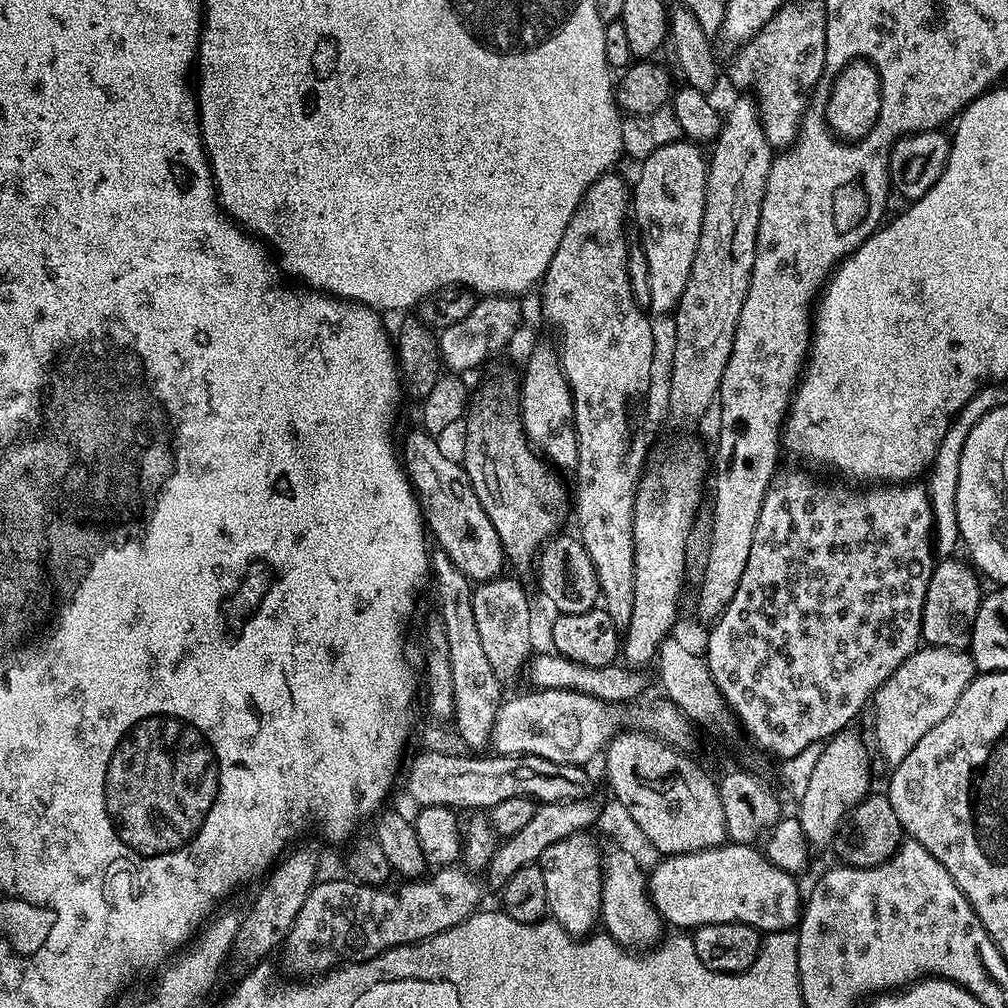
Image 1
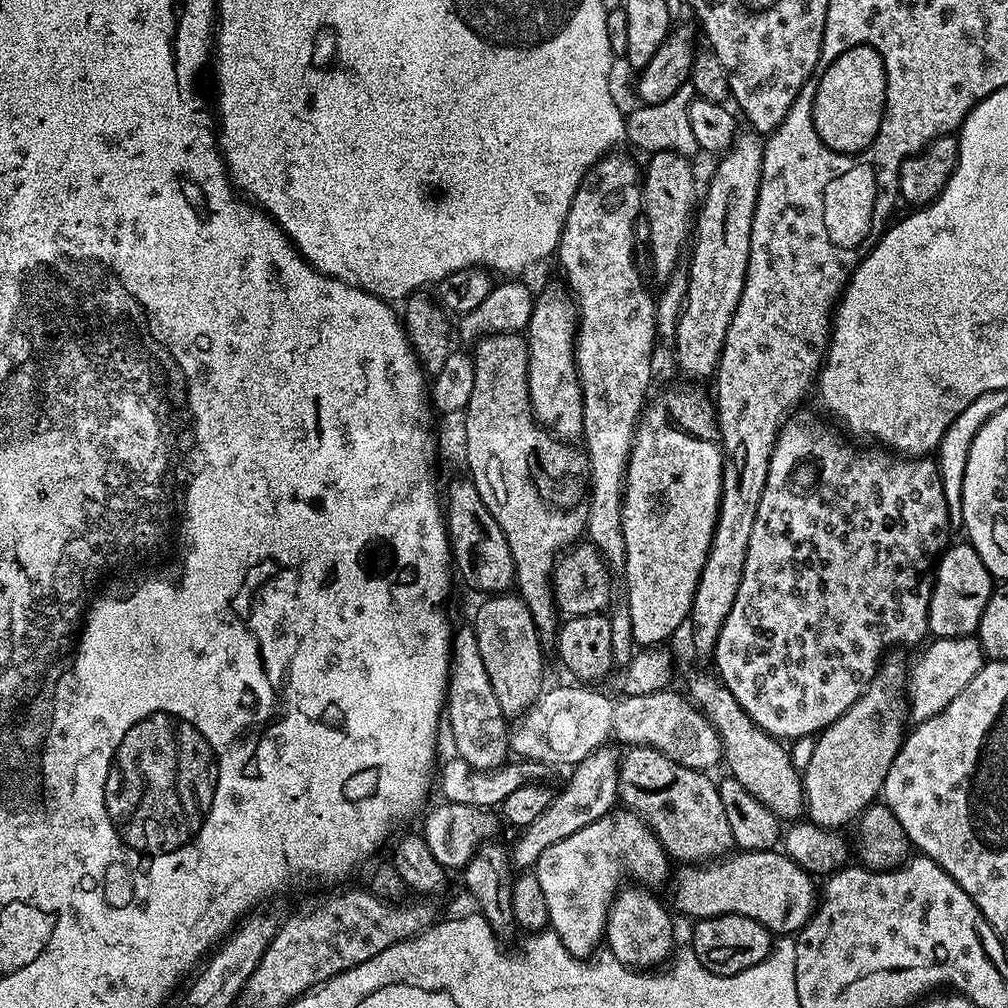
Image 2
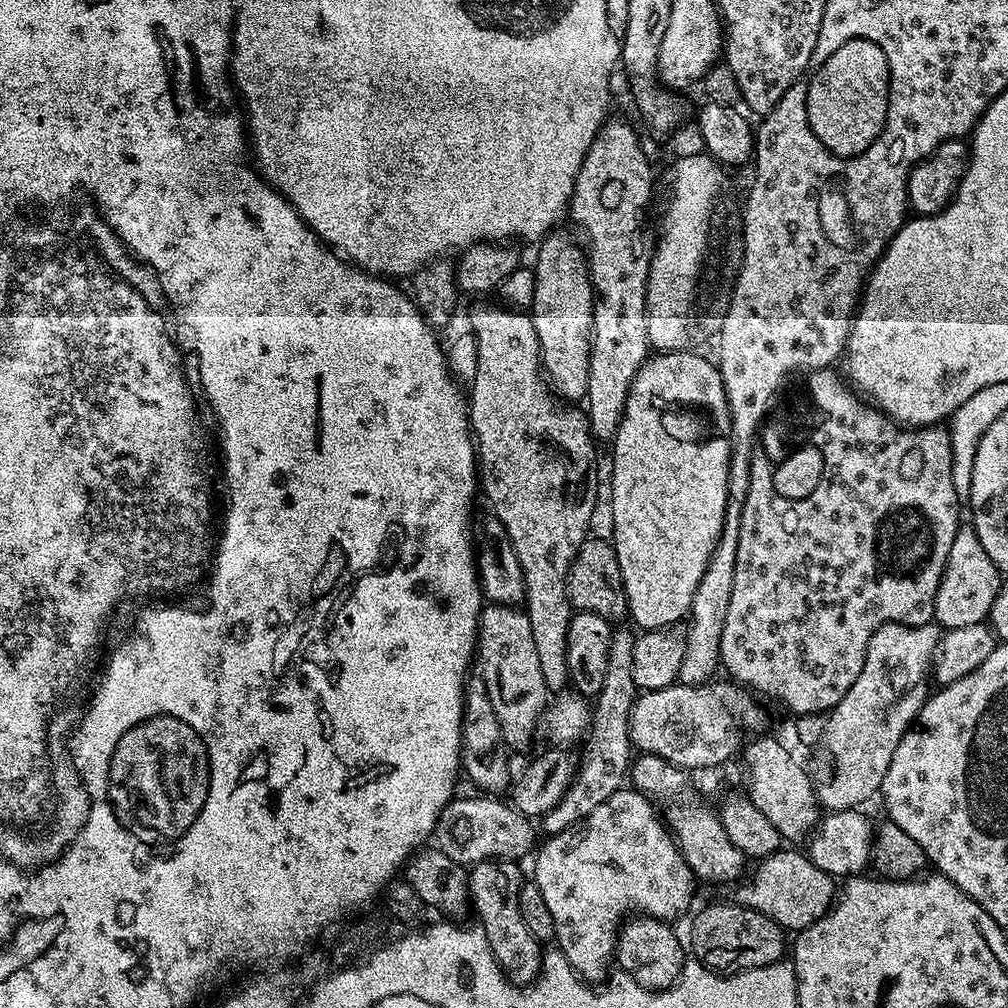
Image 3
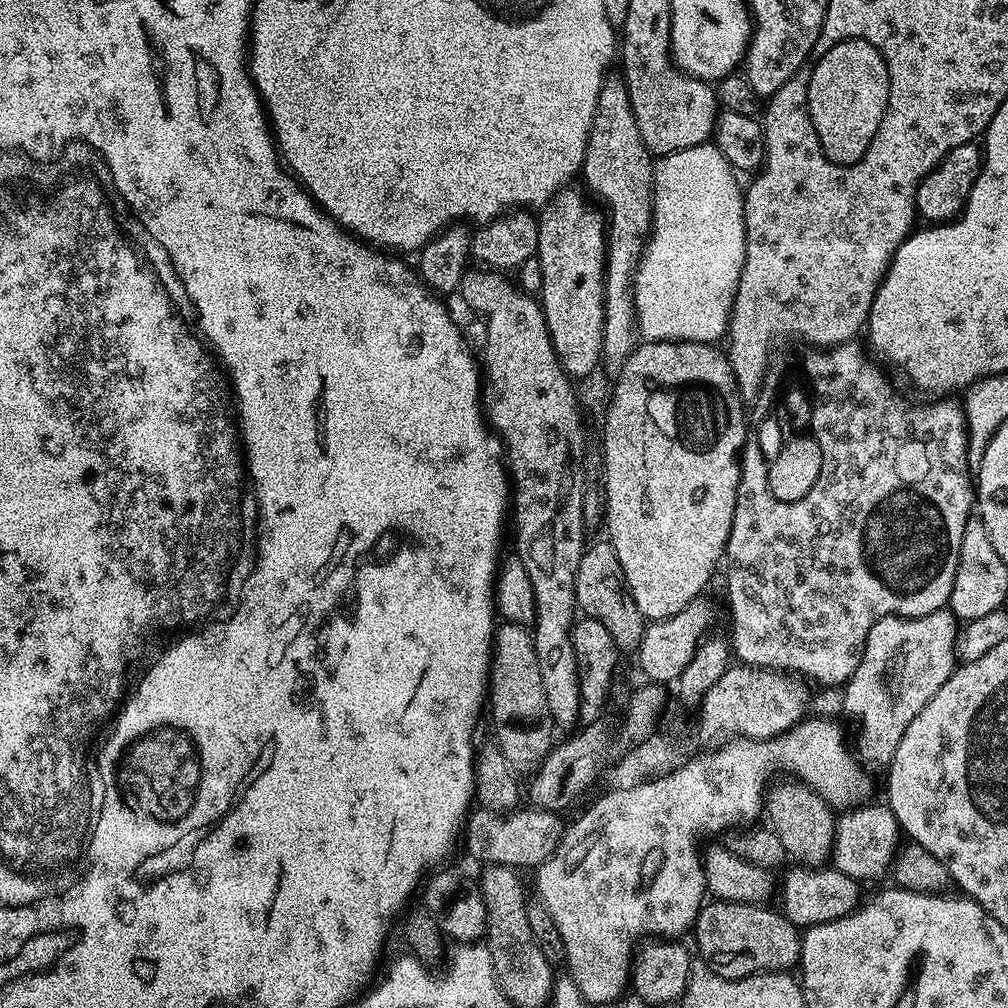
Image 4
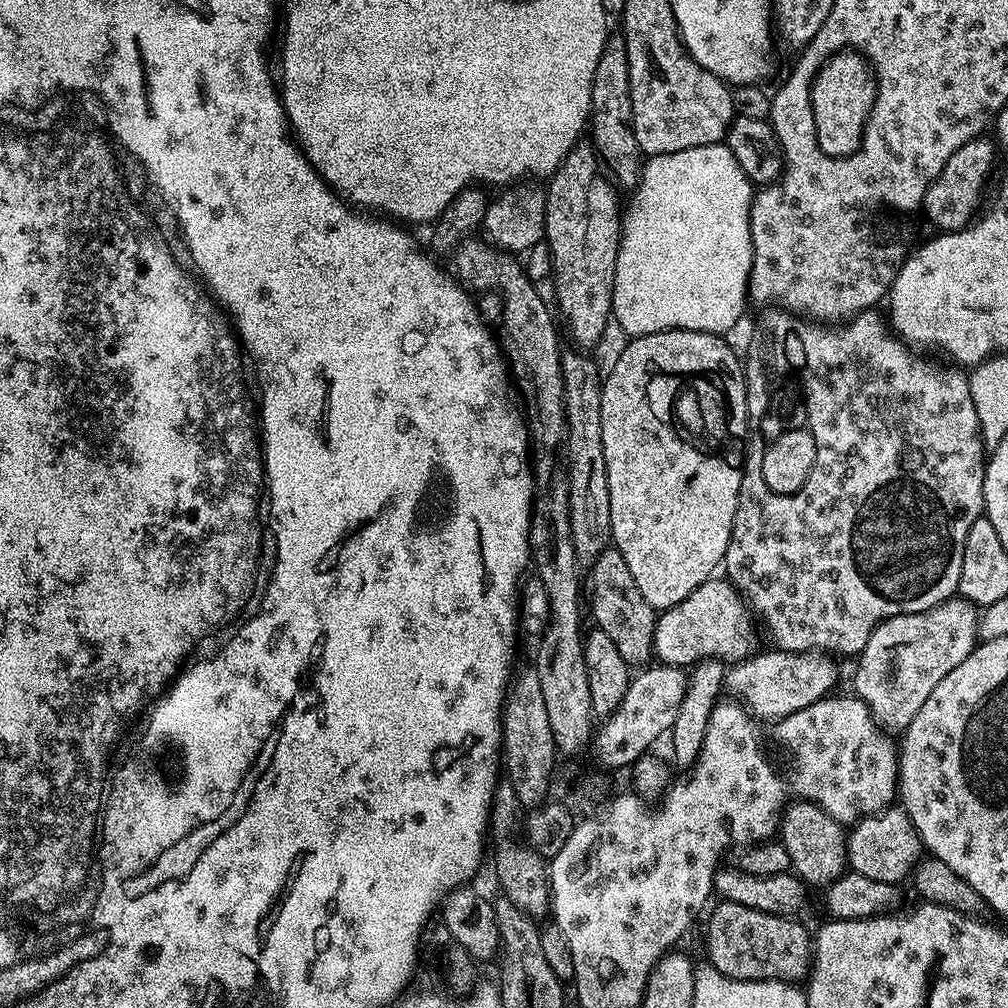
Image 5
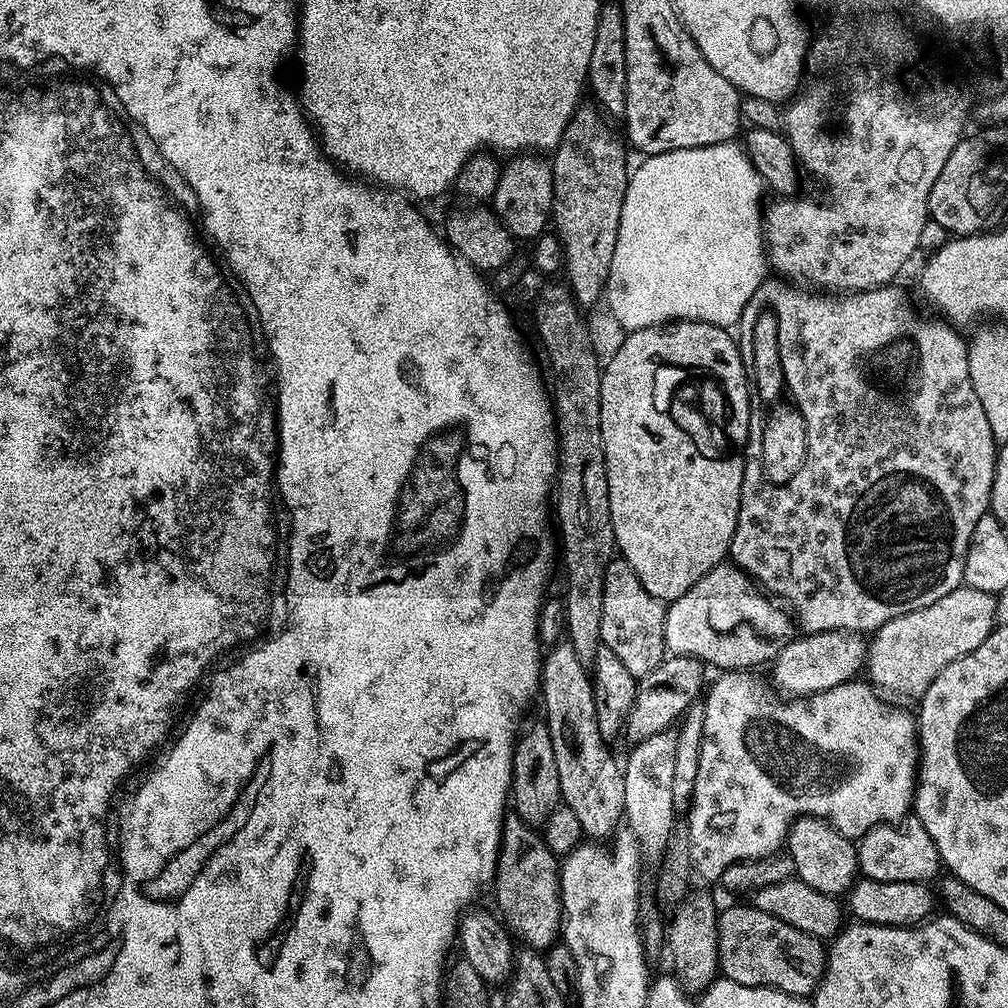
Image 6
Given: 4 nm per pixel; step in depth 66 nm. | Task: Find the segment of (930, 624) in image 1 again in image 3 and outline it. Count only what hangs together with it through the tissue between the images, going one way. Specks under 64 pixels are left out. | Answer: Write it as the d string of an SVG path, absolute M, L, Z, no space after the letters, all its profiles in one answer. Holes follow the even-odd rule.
M962 526L954 534L950 558L946 558L946 570L936 595L935 623L944 630L985 623L994 606L994 598L998 598L1001 583L1000 568L990 562L990 554L986 554L982 542L978 542L976 531L970 526Z

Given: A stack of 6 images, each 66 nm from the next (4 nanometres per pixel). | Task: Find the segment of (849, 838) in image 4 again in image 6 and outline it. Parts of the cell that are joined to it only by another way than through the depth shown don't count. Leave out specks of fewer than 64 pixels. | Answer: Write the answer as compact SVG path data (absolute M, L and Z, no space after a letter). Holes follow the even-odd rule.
M905 818L895 826L880 824L877 828L871 828L866 835L859 837L856 853L860 863L859 875L878 882L923 884L932 882L932 879L935 881L942 872L938 846L934 846L934 838L926 834L926 826L915 818Z

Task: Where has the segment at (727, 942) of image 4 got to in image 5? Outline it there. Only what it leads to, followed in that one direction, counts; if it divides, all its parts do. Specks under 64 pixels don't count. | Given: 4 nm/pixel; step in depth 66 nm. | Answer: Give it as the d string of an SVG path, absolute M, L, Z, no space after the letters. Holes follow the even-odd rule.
M729 900L717 905L712 913L707 913L708 925L704 928L704 948L711 967L735 980L800 982L807 977L814 940L799 919L750 910L750 906L738 906L738 902Z

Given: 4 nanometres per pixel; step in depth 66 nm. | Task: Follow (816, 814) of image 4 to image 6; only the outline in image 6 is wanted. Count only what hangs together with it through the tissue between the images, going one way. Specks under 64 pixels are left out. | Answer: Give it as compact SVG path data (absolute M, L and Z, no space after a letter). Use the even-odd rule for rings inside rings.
M799 816L792 823L786 841L786 854L794 858L795 879L837 898L843 897L858 879L860 863L856 849L857 845L849 837L816 816Z

